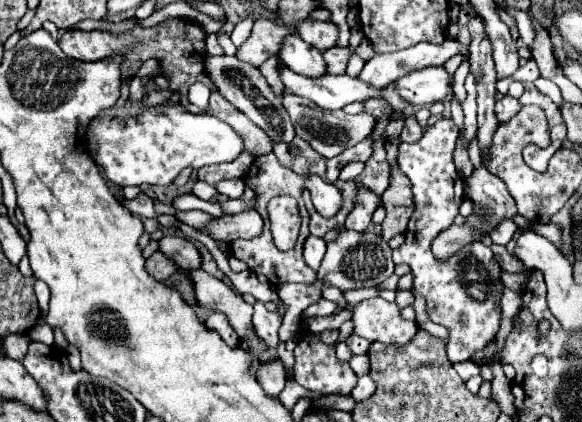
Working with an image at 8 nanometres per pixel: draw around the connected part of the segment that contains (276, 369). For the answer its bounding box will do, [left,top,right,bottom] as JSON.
[256,358,286,398]

